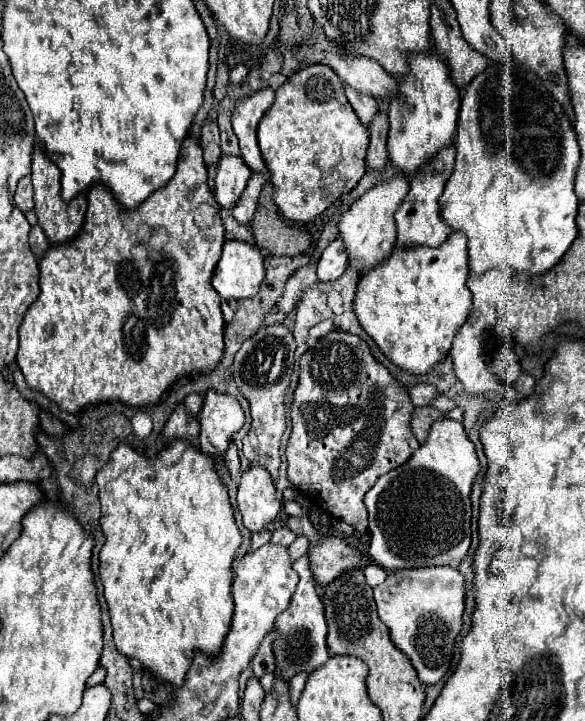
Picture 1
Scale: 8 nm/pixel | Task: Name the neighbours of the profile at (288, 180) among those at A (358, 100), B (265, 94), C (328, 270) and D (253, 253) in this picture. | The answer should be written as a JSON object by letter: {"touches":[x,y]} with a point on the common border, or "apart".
{"A":{"touches":[352,107]},"B":{"touches":[256,133]},"C":"apart","D":"apart"}

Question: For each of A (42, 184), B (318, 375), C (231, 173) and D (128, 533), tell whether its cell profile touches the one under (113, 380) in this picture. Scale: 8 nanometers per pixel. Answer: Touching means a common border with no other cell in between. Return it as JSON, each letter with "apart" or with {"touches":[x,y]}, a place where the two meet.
{"A":{"touches":[81,224]},"B":"apart","C":{"touches":[216,200]},"D":"apart"}

